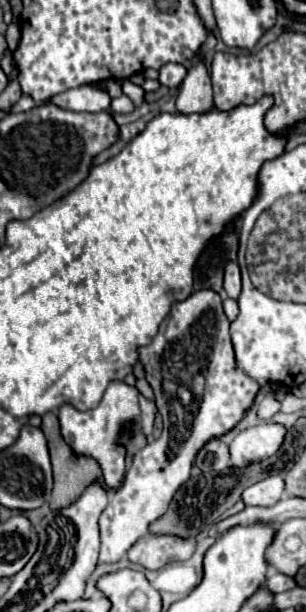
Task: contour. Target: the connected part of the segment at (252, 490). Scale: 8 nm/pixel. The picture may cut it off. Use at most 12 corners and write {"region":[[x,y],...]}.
{"region":[[267,477],[241,495],[245,505],[271,507],[283,495],[283,479]]}

